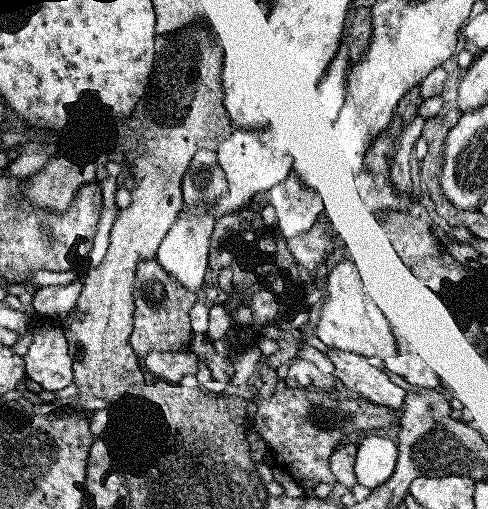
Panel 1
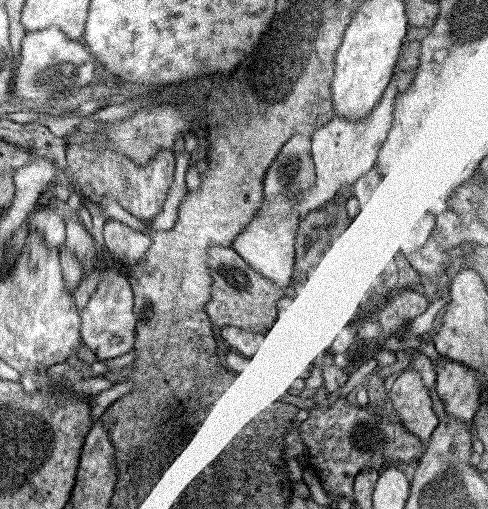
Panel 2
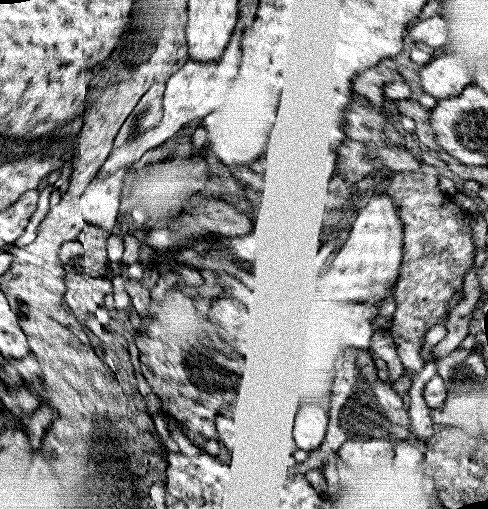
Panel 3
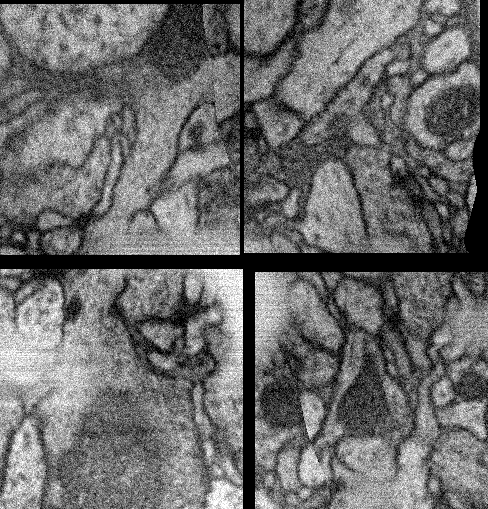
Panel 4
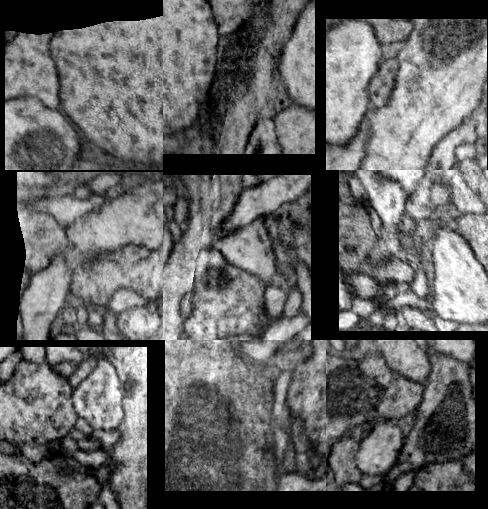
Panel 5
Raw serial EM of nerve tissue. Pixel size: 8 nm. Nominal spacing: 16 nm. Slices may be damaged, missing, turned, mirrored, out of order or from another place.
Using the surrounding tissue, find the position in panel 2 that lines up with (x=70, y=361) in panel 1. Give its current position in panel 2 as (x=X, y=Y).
(x=134, y=320)

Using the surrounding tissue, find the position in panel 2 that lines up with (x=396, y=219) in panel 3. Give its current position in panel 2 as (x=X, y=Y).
(x=487, y=294)

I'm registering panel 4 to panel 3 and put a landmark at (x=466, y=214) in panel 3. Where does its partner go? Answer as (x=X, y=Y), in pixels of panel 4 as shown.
(x=416, y=200)

